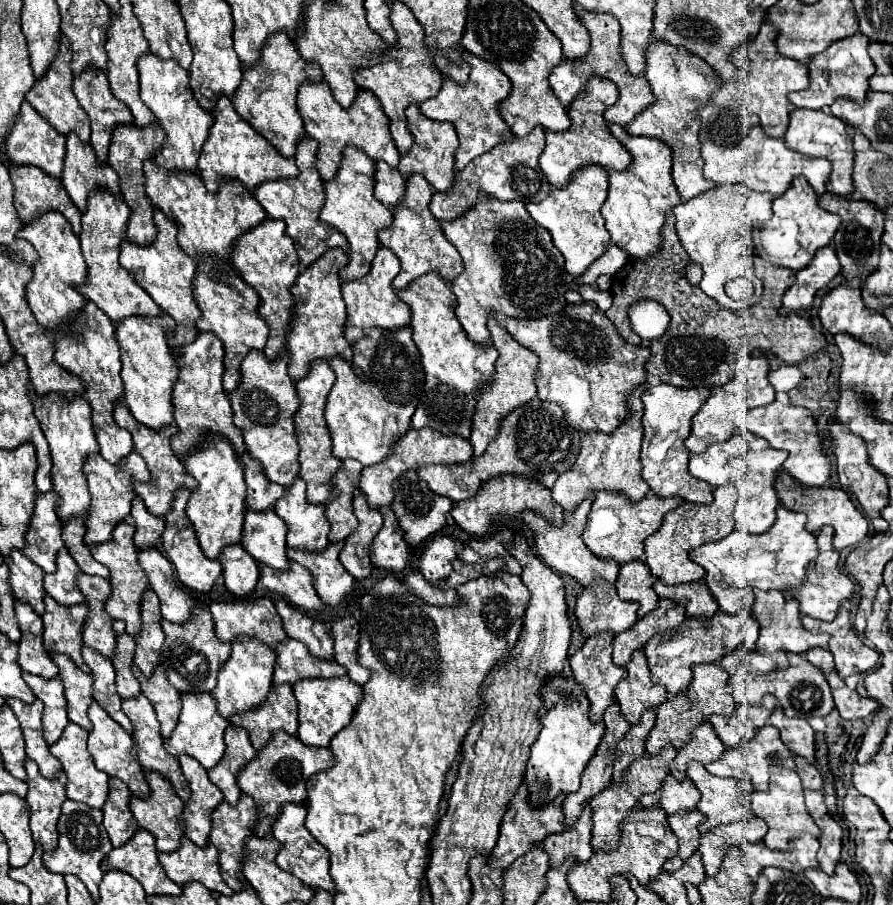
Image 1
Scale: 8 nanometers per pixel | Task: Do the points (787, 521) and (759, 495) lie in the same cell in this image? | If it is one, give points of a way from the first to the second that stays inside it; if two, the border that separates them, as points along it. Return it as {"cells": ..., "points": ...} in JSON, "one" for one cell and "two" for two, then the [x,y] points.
{"cells":"two","points":[[732,532],[734,530],[737,532],[749,532],[750,534],[763,534],[767,532],[776,521],[777,509],[779,507]]}

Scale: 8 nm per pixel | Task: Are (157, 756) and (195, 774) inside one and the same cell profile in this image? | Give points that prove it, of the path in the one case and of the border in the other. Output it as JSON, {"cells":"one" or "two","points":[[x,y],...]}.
{"cells":"two","points":[[178,759],[180,768],[182,768],[183,775],[191,790],[191,798],[185,803]]}

